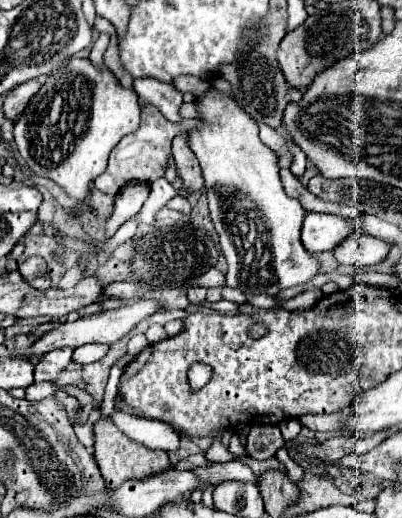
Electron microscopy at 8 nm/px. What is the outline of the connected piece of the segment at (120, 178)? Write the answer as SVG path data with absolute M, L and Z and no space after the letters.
M143 110L141 114L141 126L137 132L125 136L119 144L119 148L111 150L109 156L109 166L107 170L93 180L93 188L97 188L103 194L117 196L121 188L129 182L145 182L151 184L157 178L165 176L165 170L169 166L169 156L171 156L171 142L179 132L189 130L189 120L181 120L181 126L175 122L169 122L159 110Z

